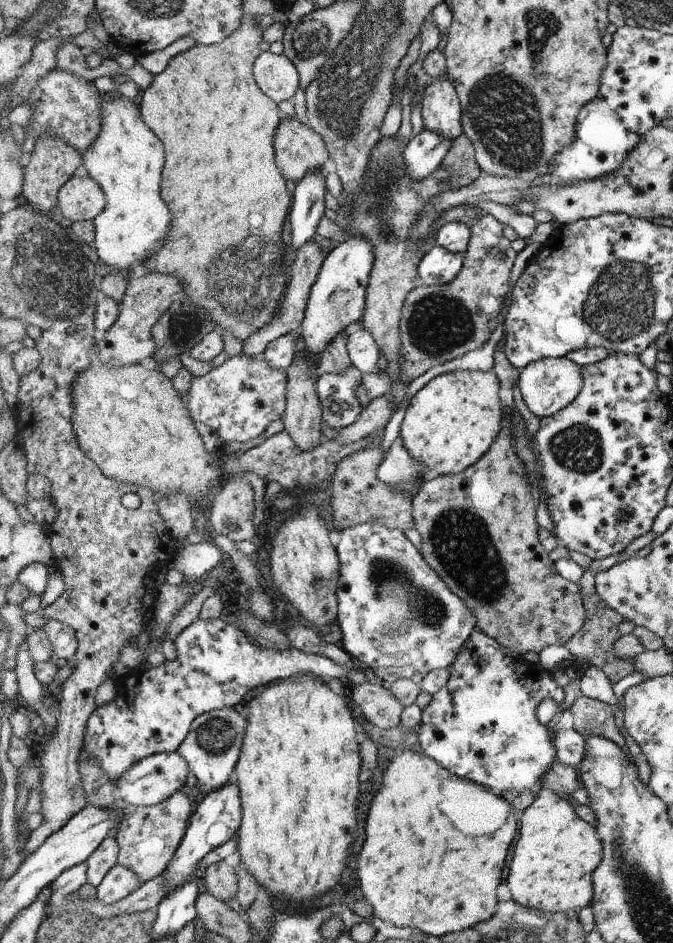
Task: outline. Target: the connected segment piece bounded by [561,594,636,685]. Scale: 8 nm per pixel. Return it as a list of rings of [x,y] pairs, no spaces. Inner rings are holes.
[[[597,594],[591,597],[585,598],[586,610],[589,611],[589,618],[586,621],[585,628],[581,630],[572,640],[565,644],[565,647],[572,653],[572,656],[578,658],[578,662],[573,660],[563,660],[561,663],[565,665],[565,668],[572,668],[577,672],[584,672],[586,666],[594,665],[602,669],[602,672],[606,673],[606,676],[611,680],[614,685],[619,680],[622,680],[627,674],[633,674],[636,670],[636,666],[633,664],[635,661],[632,659],[619,659],[616,656],[616,648],[614,644],[620,640],[620,634],[618,633],[618,625],[620,622],[626,622],[618,611],[612,610],[609,605],[604,602]]]

